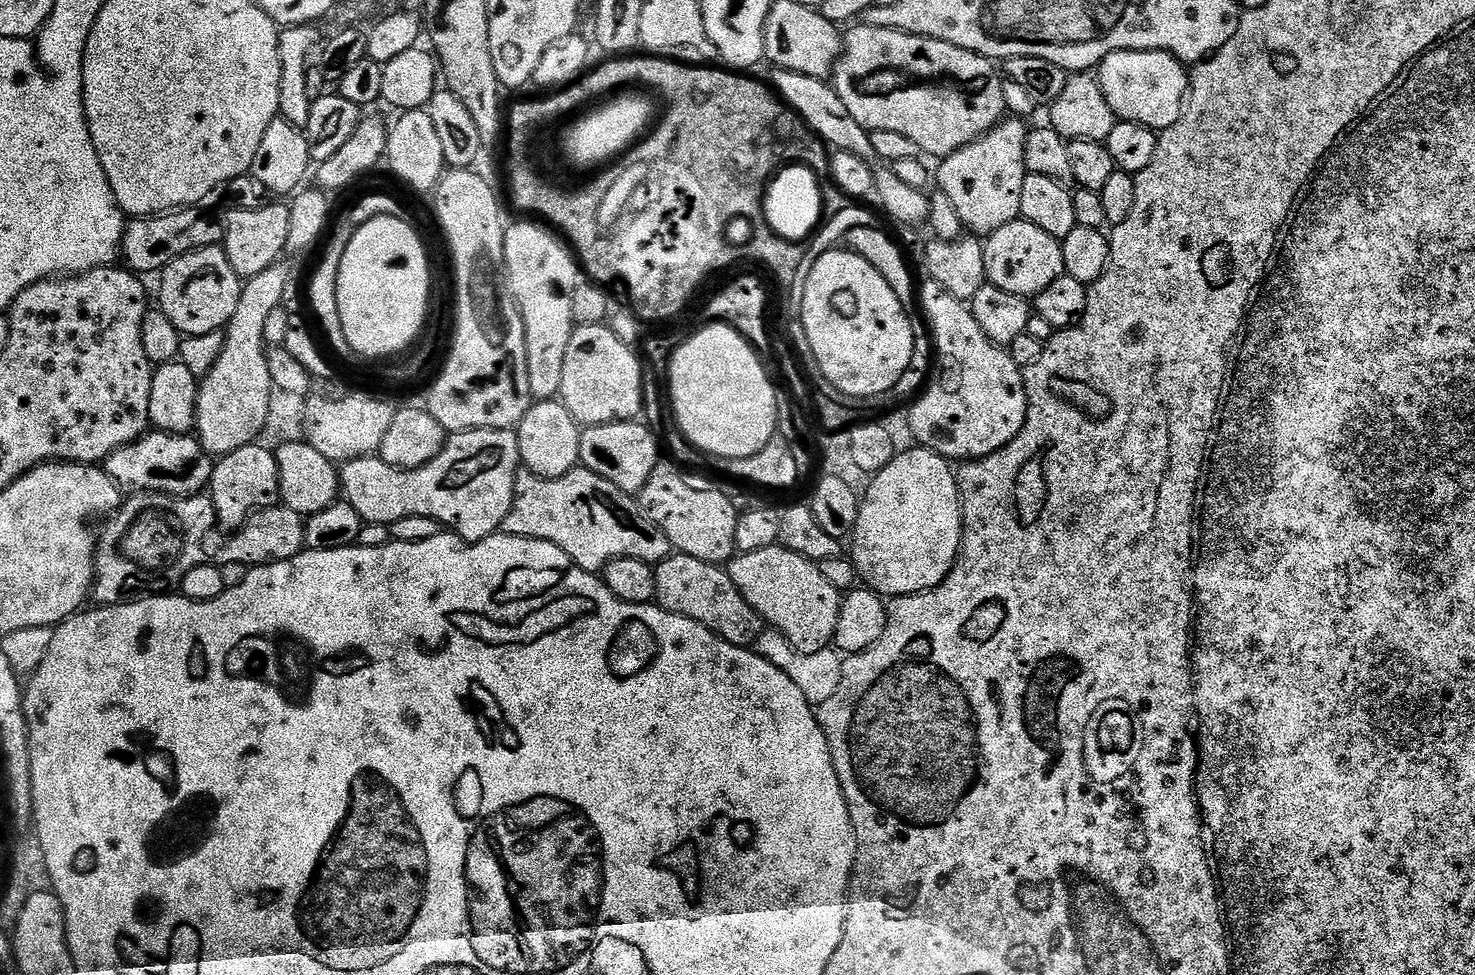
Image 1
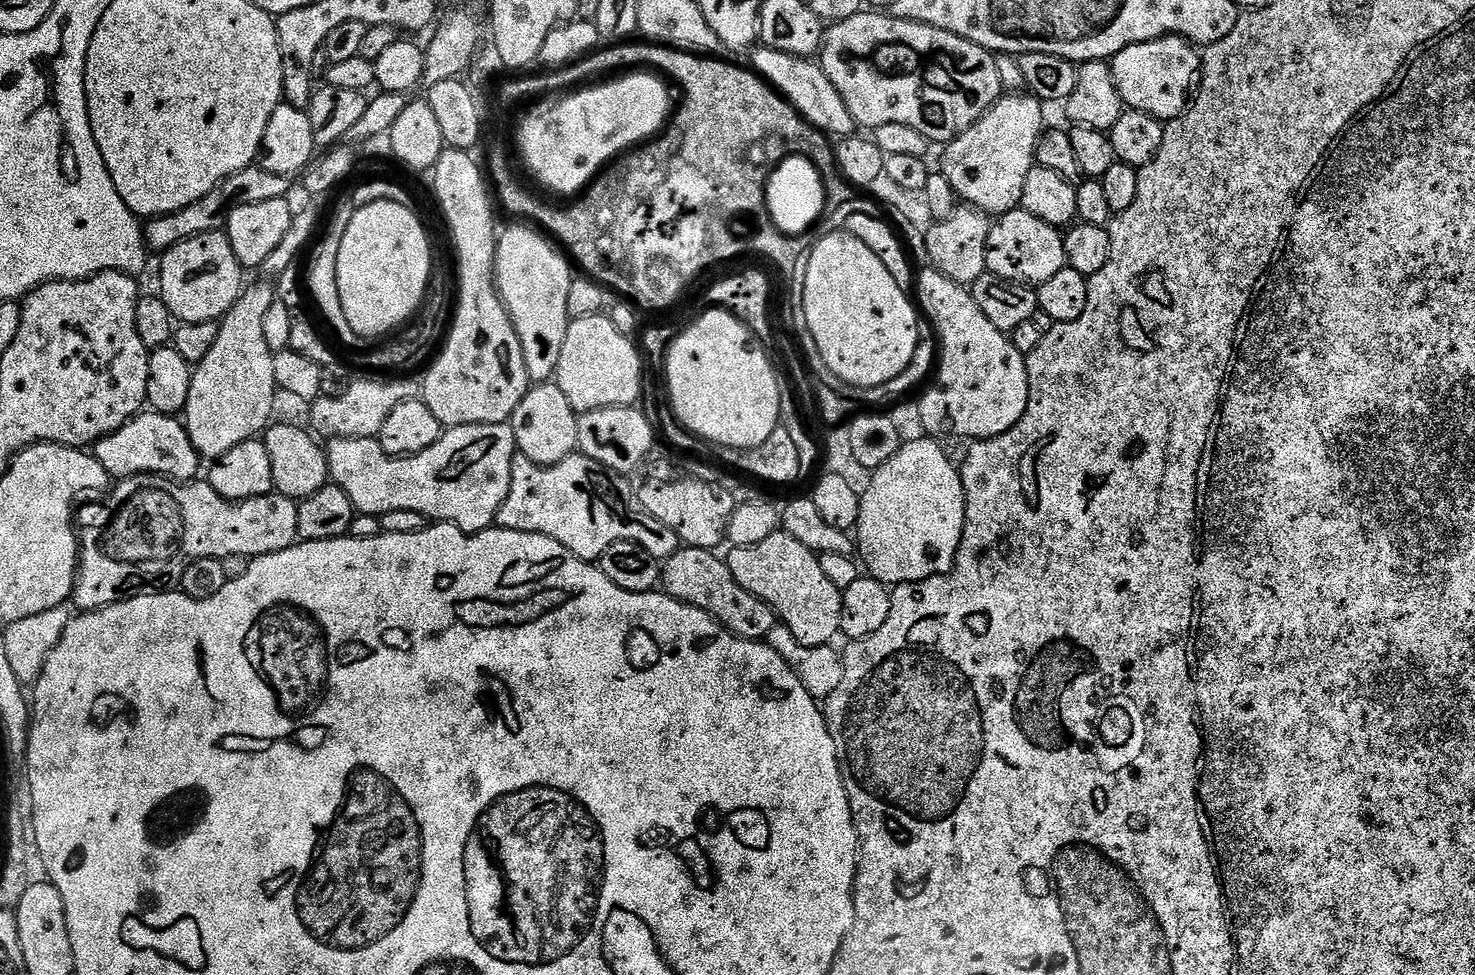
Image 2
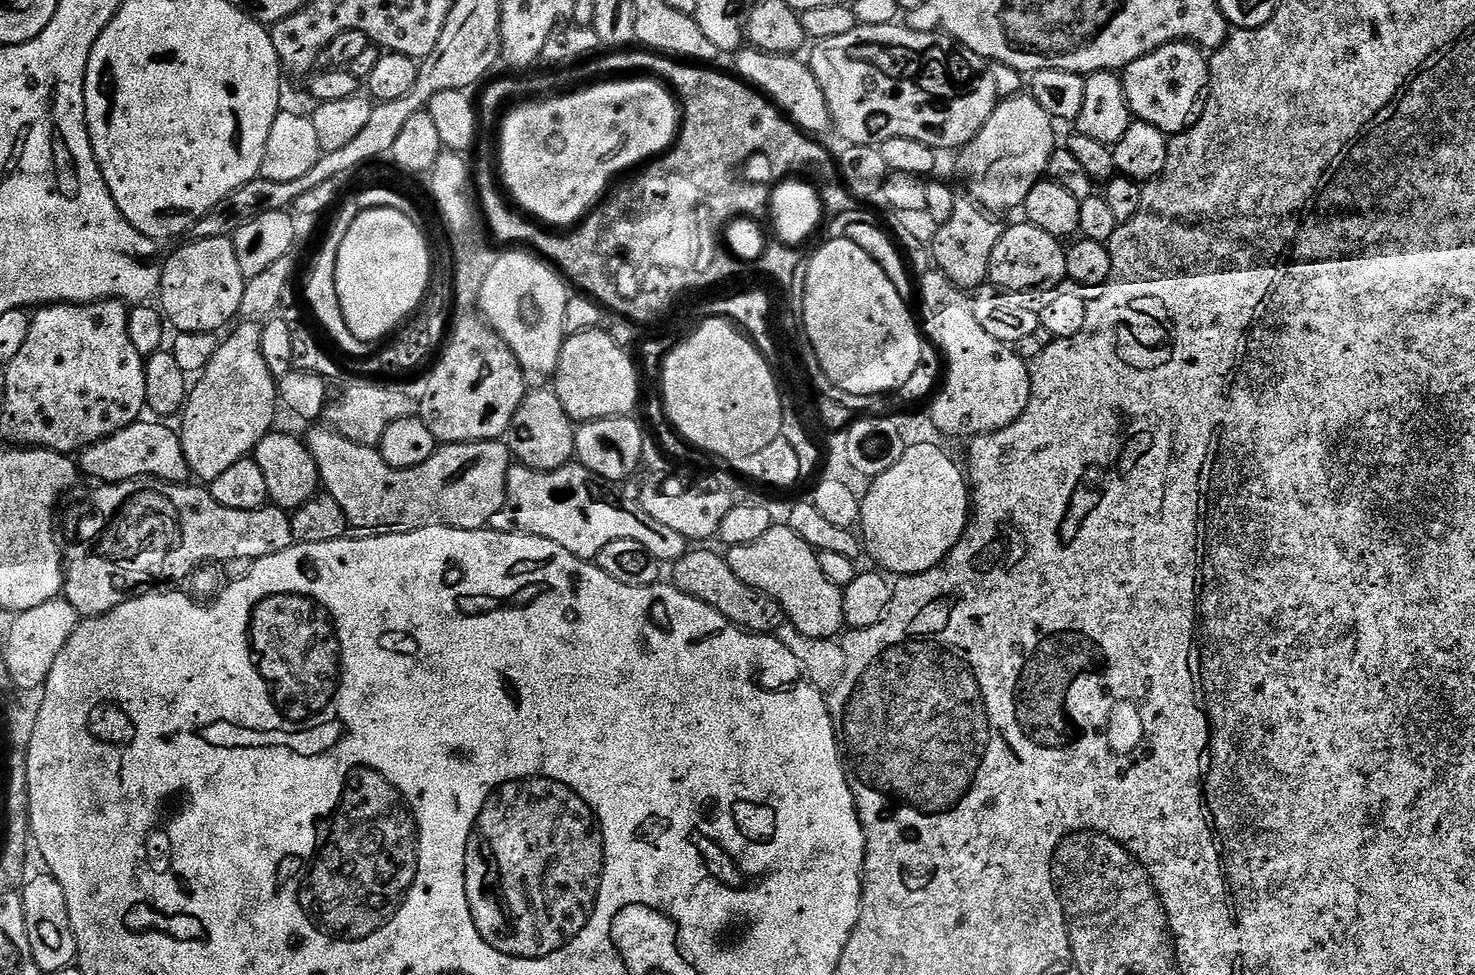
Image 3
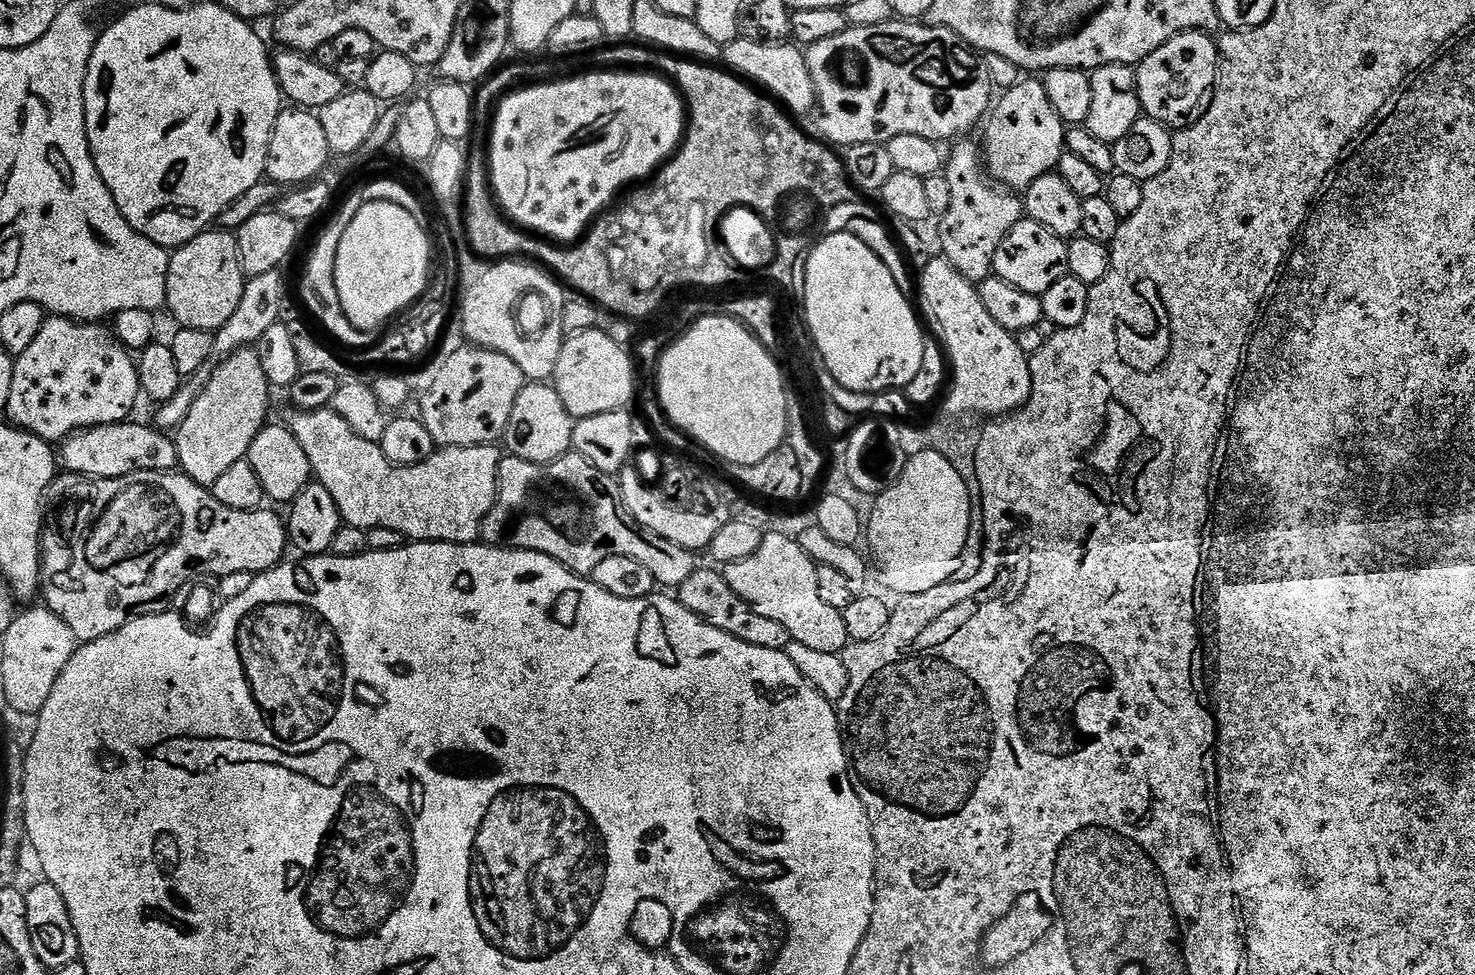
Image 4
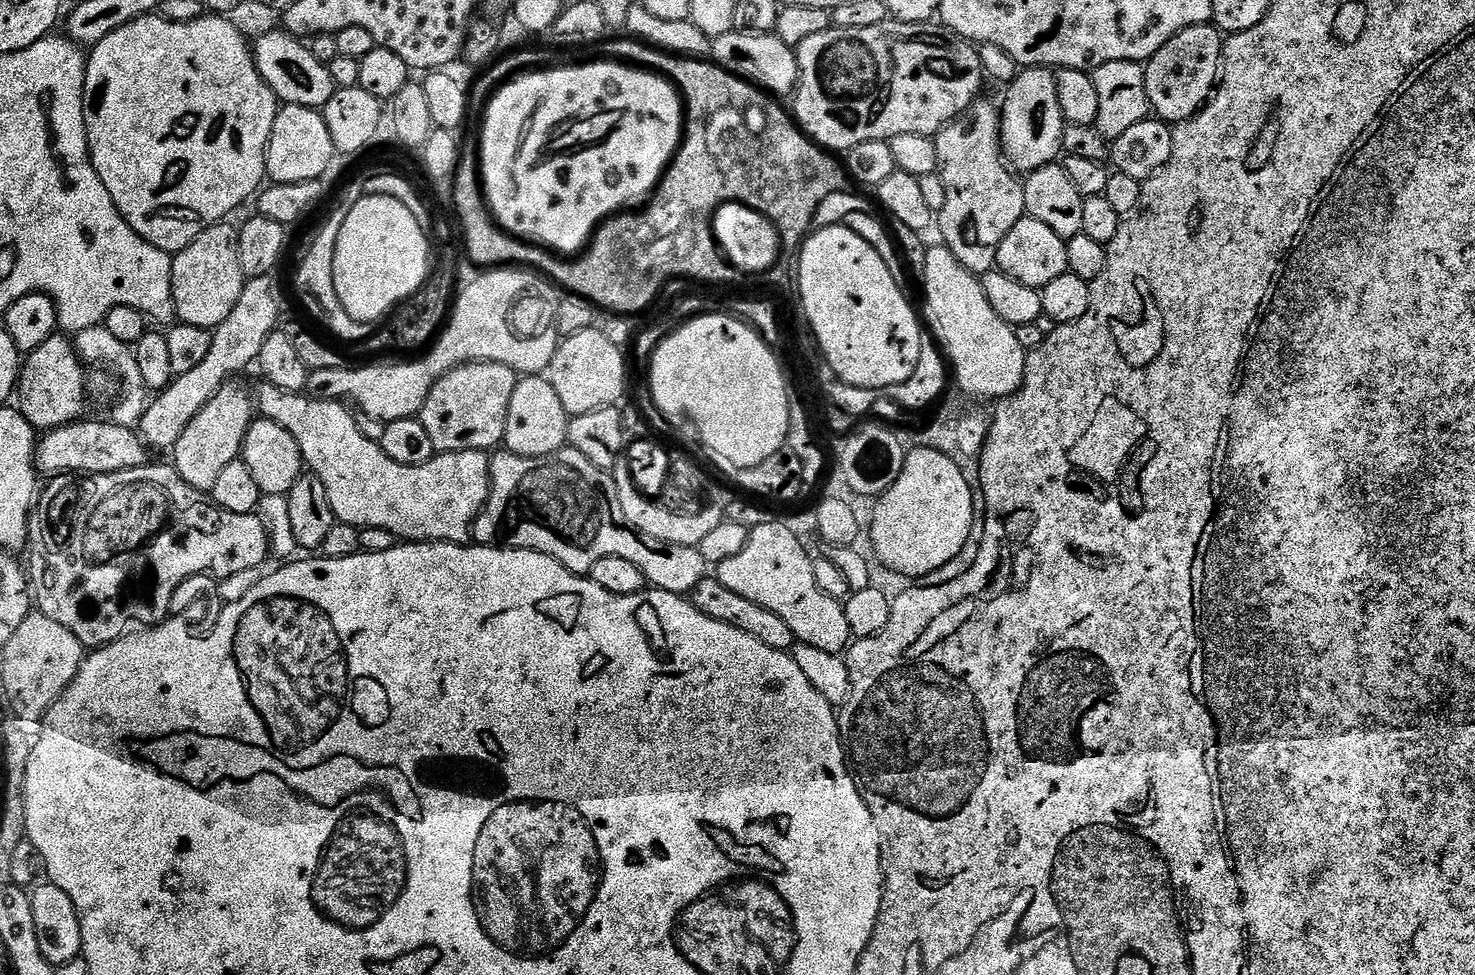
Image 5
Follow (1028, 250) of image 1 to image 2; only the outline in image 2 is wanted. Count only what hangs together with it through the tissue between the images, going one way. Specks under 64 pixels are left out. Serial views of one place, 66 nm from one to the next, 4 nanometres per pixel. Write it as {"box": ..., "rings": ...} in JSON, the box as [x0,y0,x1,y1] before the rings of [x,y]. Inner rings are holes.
{"box":[986,210,1067,286],"rings":[[[1023,210],[1005,212],[989,227],[986,266],[998,278],[1011,284],[1039,286],[1050,282],[1067,263],[1061,229],[1042,222],[1042,218],[1034,218],[1034,214]]]}

